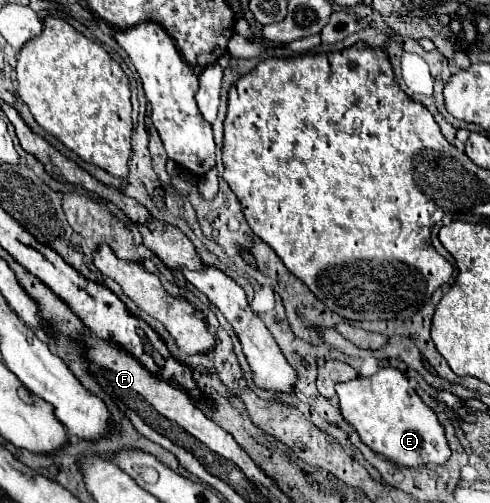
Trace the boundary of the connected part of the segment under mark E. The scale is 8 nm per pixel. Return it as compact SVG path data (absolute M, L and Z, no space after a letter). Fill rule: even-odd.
M392 367L378 369L370 377L338 383L336 393L340 399L342 417L356 429L360 439L372 451L384 455L394 465L436 467L448 461L450 449L436 413L416 395L402 371Z

